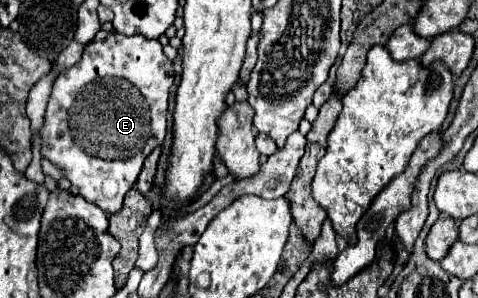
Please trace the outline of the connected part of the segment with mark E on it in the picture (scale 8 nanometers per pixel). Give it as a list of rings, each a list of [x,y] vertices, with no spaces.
[[[112,32],[106,40],[94,40],[84,48],[80,62],[76,62],[54,80],[46,108],[46,122],[40,132],[42,158],[58,166],[64,178],[70,180],[70,184],[84,200],[98,204],[98,208],[102,208],[108,216],[120,212],[124,194],[134,186],[146,156],[164,142],[172,84],[172,60],[164,56],[162,44],[158,40],[148,40],[140,34],[124,36],[118,32]]]

